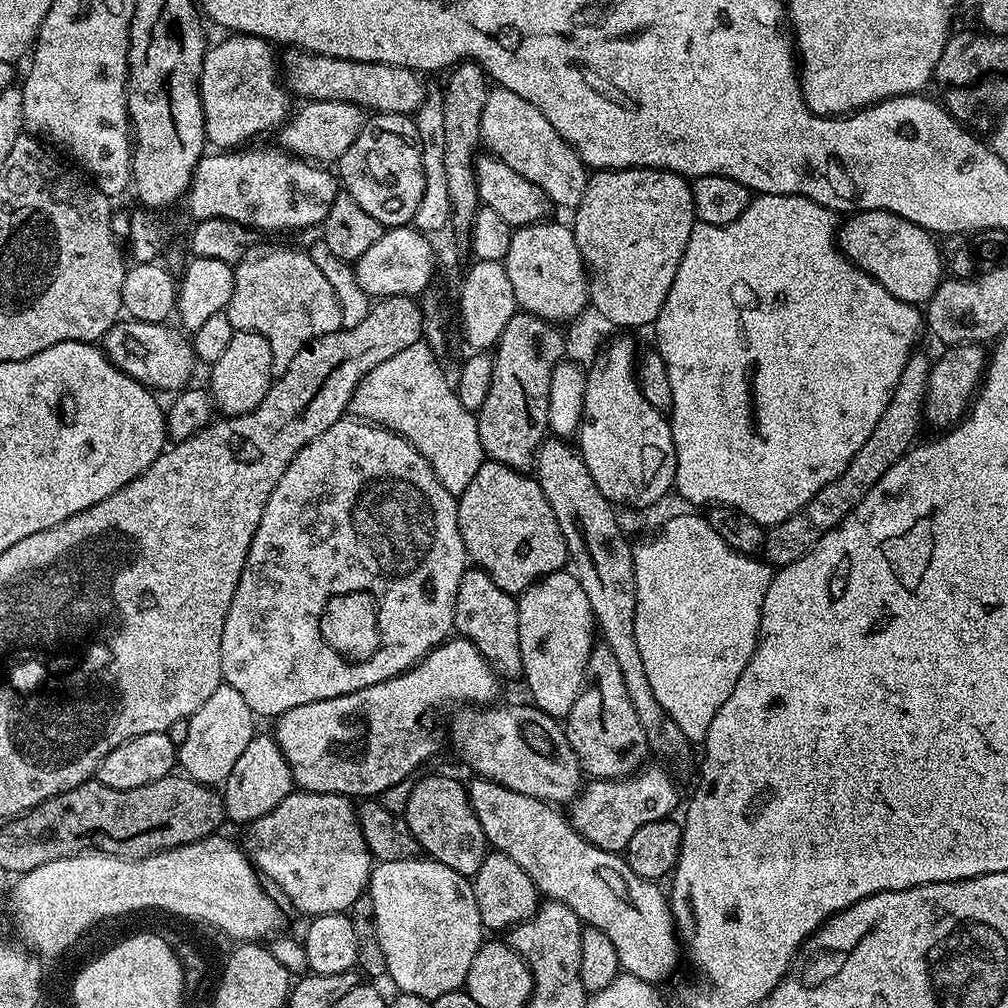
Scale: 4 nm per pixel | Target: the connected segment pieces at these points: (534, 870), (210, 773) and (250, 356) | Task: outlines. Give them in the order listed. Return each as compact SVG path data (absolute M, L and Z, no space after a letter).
M472 778L472 781L467 781L466 787L468 789L468 797L472 803L472 809L478 818L478 826L482 826L482 834L484 835L485 841L495 851L504 852L510 858L514 858L514 862L518 862L518 866L522 866L522 870L526 870L526 874L530 874L530 882L534 882L534 886L541 897L562 902L562 906L570 906L570 910L574 910L576 917L587 925L587 927L602 930L602 934L606 934L606 938L610 938L610 942L618 954L620 967L627 975L638 978L639 980L645 980L647 984L656 986L659 985L659 980L666 979L675 970L676 963L680 960L680 952L682 956L682 944L678 939L676 925L672 923L672 906L669 897L666 895L665 889L664 892L660 889L661 885L659 883L651 880L643 880L638 874L634 874L634 870L630 870L630 866L623 855L607 852L590 842L586 842L586 838L574 830L571 821L565 816L565 813L563 816L560 813L563 811L559 807L549 804L547 800L530 798L530 794L518 794L518 790L510 790L498 782L483 778Z
M221 683L220 688L214 690L206 702L202 702L202 706L188 717L187 722L186 742L178 746L178 764L183 775L190 780L197 780L199 784L223 785L230 770L234 770L234 762L238 762L242 750L250 746L253 736L258 732L257 721L250 706L246 706L246 698L242 698L242 694L238 694L238 690L229 684Z
M237 332L234 338L230 338L230 346L222 353L218 362L210 365L212 372L212 384L210 383L210 395L212 403L220 408L225 417L241 416L258 406L262 398L270 390L273 382L272 359L270 358L270 342L262 338L257 332Z

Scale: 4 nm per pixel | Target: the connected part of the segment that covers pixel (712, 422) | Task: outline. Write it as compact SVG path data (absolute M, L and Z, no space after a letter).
M756 194L749 199L748 208L726 226L696 223L694 230L690 230L690 242L686 242L686 254L682 254L682 266L678 266L678 274L674 274L674 286L670 286L670 294L666 294L666 302L660 307L654 325L655 347L662 362L666 362L666 374L670 374L670 423L676 451L674 492L688 504L732 508L762 526L786 522L786 518L802 510L822 486L834 482L834 478L850 466L850 458L862 450L862 442L874 434L874 426L878 426L882 410L890 406L898 378L902 378L902 370L906 370L906 362L917 347L920 328L922 332L925 324L917 305L894 298L886 286L848 261L838 243L837 213L810 198Z

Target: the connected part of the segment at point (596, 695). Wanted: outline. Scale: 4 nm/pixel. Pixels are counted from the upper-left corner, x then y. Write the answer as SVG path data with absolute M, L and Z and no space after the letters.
M600 642L593 647L590 658L586 662L586 677L590 678L590 683L580 693L562 724L566 738L580 760L581 769L589 777L605 780L618 780L621 776L630 776L640 771L646 764L644 755L649 755L650 749L646 742L646 734L642 730L642 722L638 722L638 714L634 714L634 702L630 702L630 694L626 692L622 669L607 644Z

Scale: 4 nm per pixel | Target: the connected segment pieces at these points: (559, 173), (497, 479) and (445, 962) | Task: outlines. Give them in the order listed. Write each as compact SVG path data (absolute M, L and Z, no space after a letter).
M493 87L482 110L480 138L483 147L491 155L506 162L510 170L518 170L518 174L522 174L522 178L530 178L534 186L542 186L557 209L574 210L582 202L582 194L588 185L589 169L580 155L560 137L558 130L554 130L554 126L546 122L539 110L526 102L526 98L518 98L518 94L505 88Z
M485 459L465 492L459 495L456 509L467 559L490 574L502 590L524 592L543 576L559 572L569 563L568 543L562 538L558 518L554 518L546 494L542 494L540 483L531 475Z
M431 858L398 862L381 860L368 877L366 895L374 902L374 922L382 954L386 954L387 979L393 980L400 987L401 993L414 994L431 1002L442 994L458 992L464 988L470 962L474 962L474 954L478 954L486 936L484 923L478 914L478 898L474 898L469 877Z

